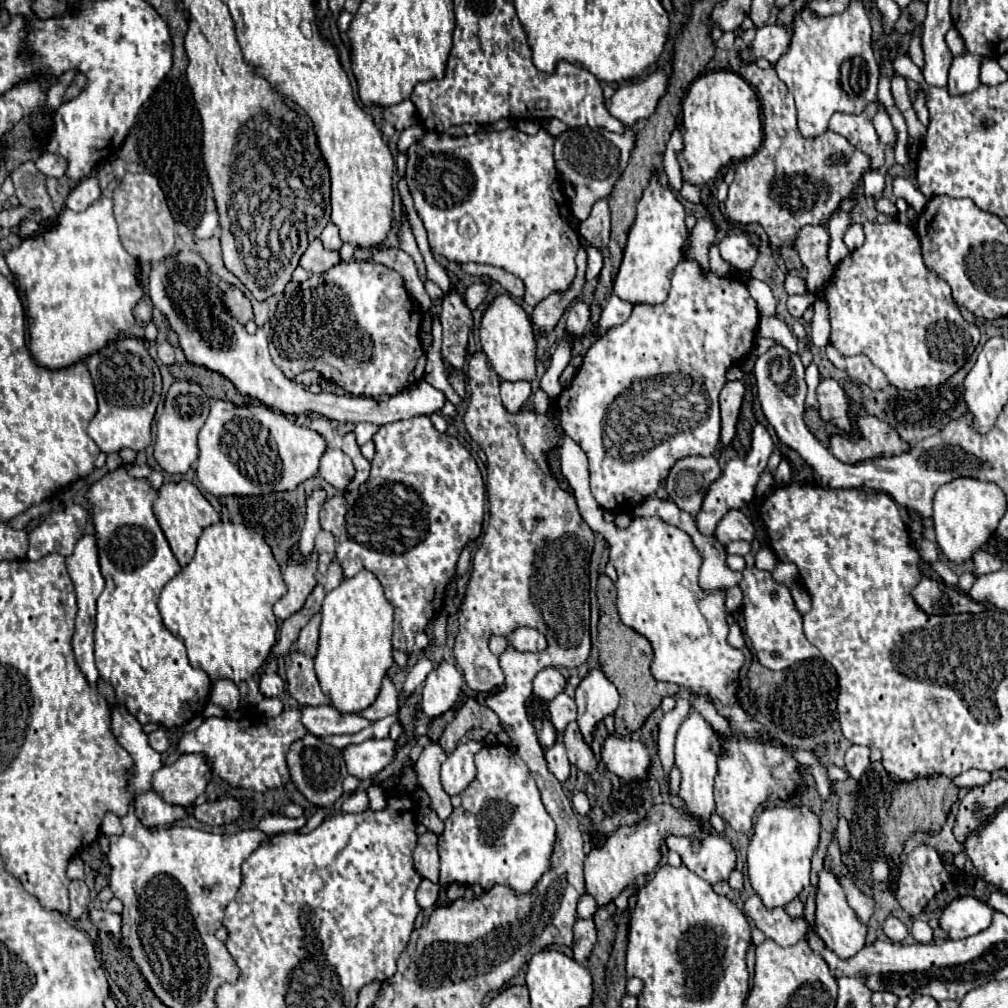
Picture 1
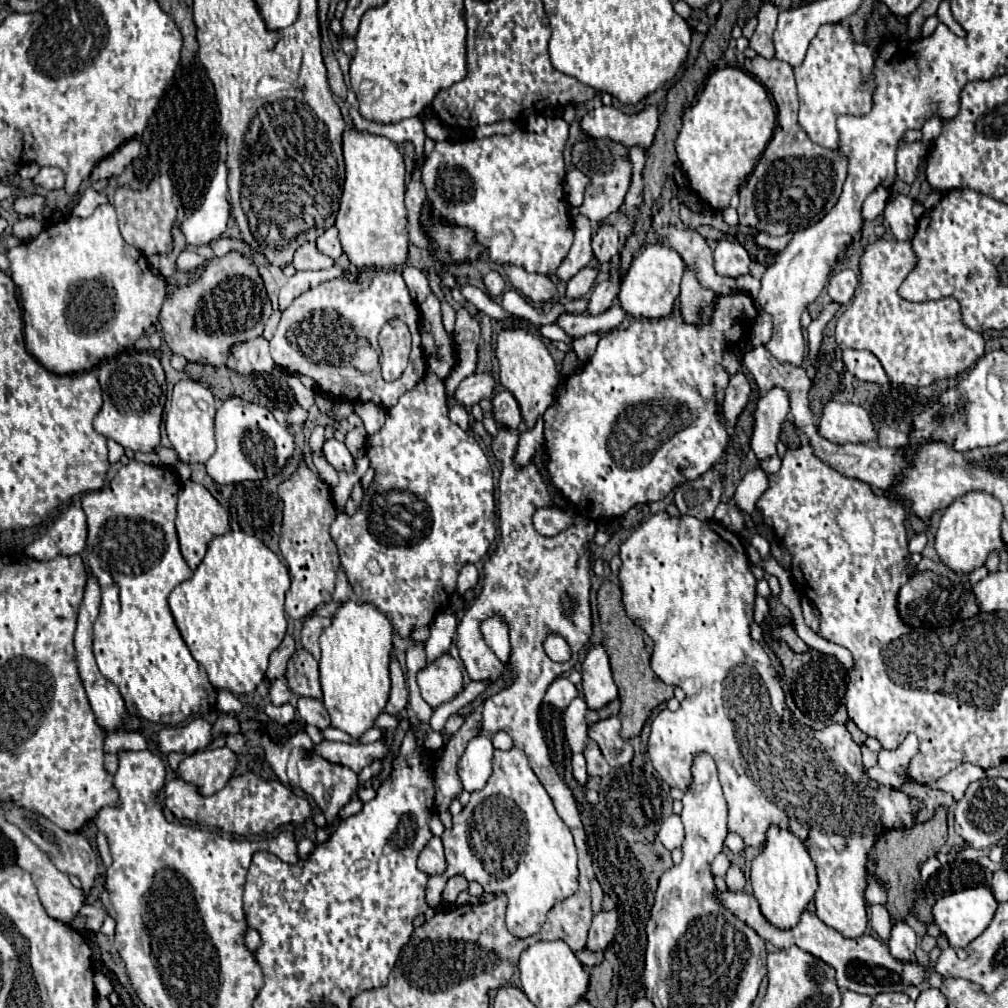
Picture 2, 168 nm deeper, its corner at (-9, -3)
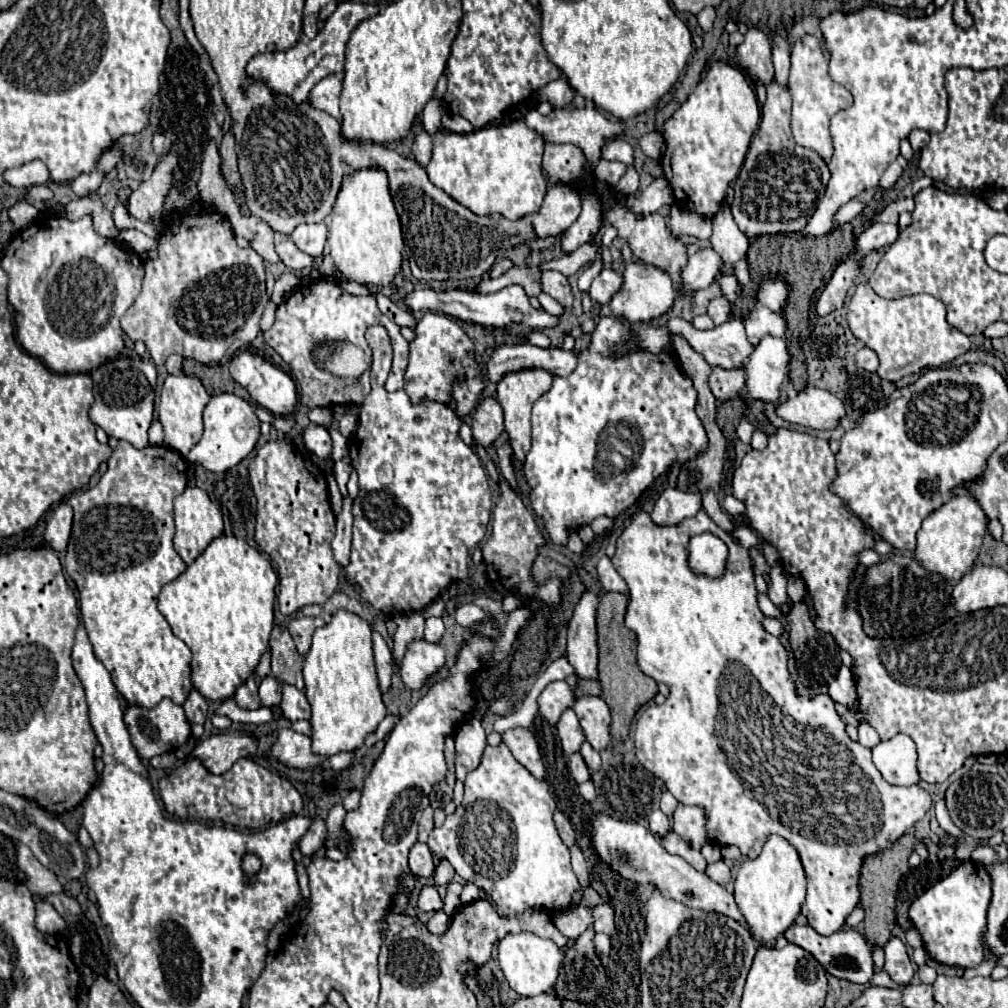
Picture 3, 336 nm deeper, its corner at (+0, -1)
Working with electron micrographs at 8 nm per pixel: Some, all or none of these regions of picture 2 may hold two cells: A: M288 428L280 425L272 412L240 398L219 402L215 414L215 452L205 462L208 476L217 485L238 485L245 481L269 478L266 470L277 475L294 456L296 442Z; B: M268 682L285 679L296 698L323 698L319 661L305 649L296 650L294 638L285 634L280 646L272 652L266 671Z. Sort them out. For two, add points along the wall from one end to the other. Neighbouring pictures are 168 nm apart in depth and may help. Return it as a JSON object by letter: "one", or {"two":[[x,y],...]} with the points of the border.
{"A":"one","B":{"two":[[296,650],[287,663],[284,674],[285,678]]}}

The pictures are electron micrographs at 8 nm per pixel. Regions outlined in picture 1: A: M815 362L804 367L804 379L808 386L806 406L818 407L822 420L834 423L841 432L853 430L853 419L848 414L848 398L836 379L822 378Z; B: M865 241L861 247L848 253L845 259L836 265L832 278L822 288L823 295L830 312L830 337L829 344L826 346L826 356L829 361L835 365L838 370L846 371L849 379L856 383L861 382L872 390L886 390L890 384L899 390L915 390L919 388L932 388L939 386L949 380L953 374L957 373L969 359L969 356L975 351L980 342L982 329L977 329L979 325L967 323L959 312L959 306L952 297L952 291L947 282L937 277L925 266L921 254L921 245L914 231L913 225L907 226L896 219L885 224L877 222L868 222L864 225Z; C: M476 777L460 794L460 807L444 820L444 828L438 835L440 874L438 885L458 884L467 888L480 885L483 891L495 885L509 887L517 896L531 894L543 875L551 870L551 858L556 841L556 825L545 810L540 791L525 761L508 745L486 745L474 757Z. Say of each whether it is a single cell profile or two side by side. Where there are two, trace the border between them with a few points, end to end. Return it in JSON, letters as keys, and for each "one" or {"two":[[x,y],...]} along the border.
{"A":{"two":[[822,378],[816,387],[817,406]]},"B":{"two":[[829,344],[847,355],[864,354],[890,383]]},"C":"one"}

